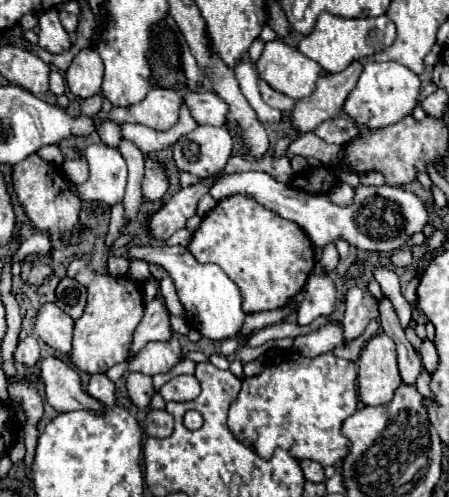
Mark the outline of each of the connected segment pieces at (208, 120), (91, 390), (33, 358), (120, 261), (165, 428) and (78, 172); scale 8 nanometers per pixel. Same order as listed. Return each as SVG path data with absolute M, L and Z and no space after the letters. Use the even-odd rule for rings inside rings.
M208 91L208 95L196 93L196 97L184 97L184 101L188 103L192 117L198 125L214 125L214 127L226 125L228 105L214 91Z
M106 373L92 375L86 391L88 391L88 395L96 397L98 401L102 401L106 407L114 405L114 383L108 379Z
M26 337L26 339L18 341L18 347L14 351L14 359L18 363L24 363L26 367L36 365L36 361L40 359L40 345L38 345L36 337Z
M114 253L108 255L108 273L110 273L110 275L114 275L114 277L122 277L122 275L126 275L128 265L130 265L128 259L118 257L118 255L114 255Z
M152 409L146 417L146 431L150 437L158 437L158 439L168 437L174 431L174 417L166 411Z
M82 155L72 161L66 161L62 167L72 183L84 183L88 179L88 163L86 163L86 157Z

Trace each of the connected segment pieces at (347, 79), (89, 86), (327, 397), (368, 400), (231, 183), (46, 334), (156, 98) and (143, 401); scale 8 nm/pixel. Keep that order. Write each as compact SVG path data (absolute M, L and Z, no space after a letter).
M352 61L344 71L320 77L316 91L310 97L300 99L290 113L292 127L300 133L308 133L316 129L322 121L336 117L344 107L344 99L356 85L362 67L362 61Z
M88 47L88 49L82 49L72 59L72 63L66 71L66 81L68 81L70 91L76 97L86 99L86 97L92 97L92 95L100 93L102 75L104 75L102 59L100 59L96 49Z
M282 351L266 363L264 371L256 377L242 381L242 391L230 407L228 427L248 445L254 445L256 453L270 459L276 447L282 447L292 457L318 461L322 467L338 465L348 455L348 439L340 433L342 421L356 411L356 365L346 359L338 359L330 353L318 357L304 357L298 351Z
M378 333L358 357L358 397L364 405L384 405L400 385L396 347L388 335Z
M342 166L336 170L337 179L340 182L348 182L354 189L354 201L346 207L332 203L326 195L308 195L304 191L292 191L284 183L278 183L268 173L262 171L246 171L246 173L234 173L234 175L220 175L210 187L210 195L220 201L224 197L244 193L254 197L264 207L276 211L284 219L290 219L298 223L310 237L310 241L324 249L330 243L336 243L338 239L348 241L358 251L372 251L372 253L394 253L398 249L404 249L410 245L410 237L420 233L424 225L428 223L428 207L426 203L402 189L392 185L362 185L360 177L354 175L347 167Z
M44 303L38 309L34 321L34 333L42 341L46 341L48 347L66 355L72 349L72 329L74 329L72 317L66 315L54 303Z
M154 87L148 91L148 95L140 103L134 103L132 107L114 107L110 111L110 121L118 123L118 125L140 123L140 125L146 125L154 131L168 131L178 121L178 109L180 109L180 93L176 93L174 89Z
M130 373L128 381L126 381L126 389L128 389L128 397L132 399L132 403L136 407L148 407L154 395L154 387L152 387L152 377L144 375L144 373Z

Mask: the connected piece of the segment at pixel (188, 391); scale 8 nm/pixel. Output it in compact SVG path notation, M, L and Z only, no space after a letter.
M178 375L170 379L162 389L160 395L164 397L166 403L170 401L192 401L200 393L200 383L196 381L194 375Z

